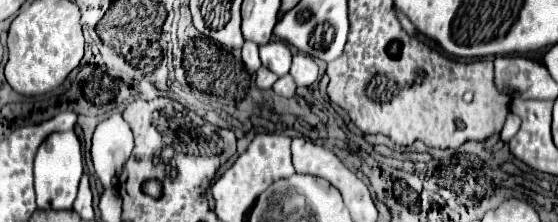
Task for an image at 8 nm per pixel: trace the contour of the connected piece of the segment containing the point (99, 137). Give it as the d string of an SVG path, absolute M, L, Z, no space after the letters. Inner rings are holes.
M120 114L100 122L92 138L92 162L102 186L108 186L134 150L134 134Z

